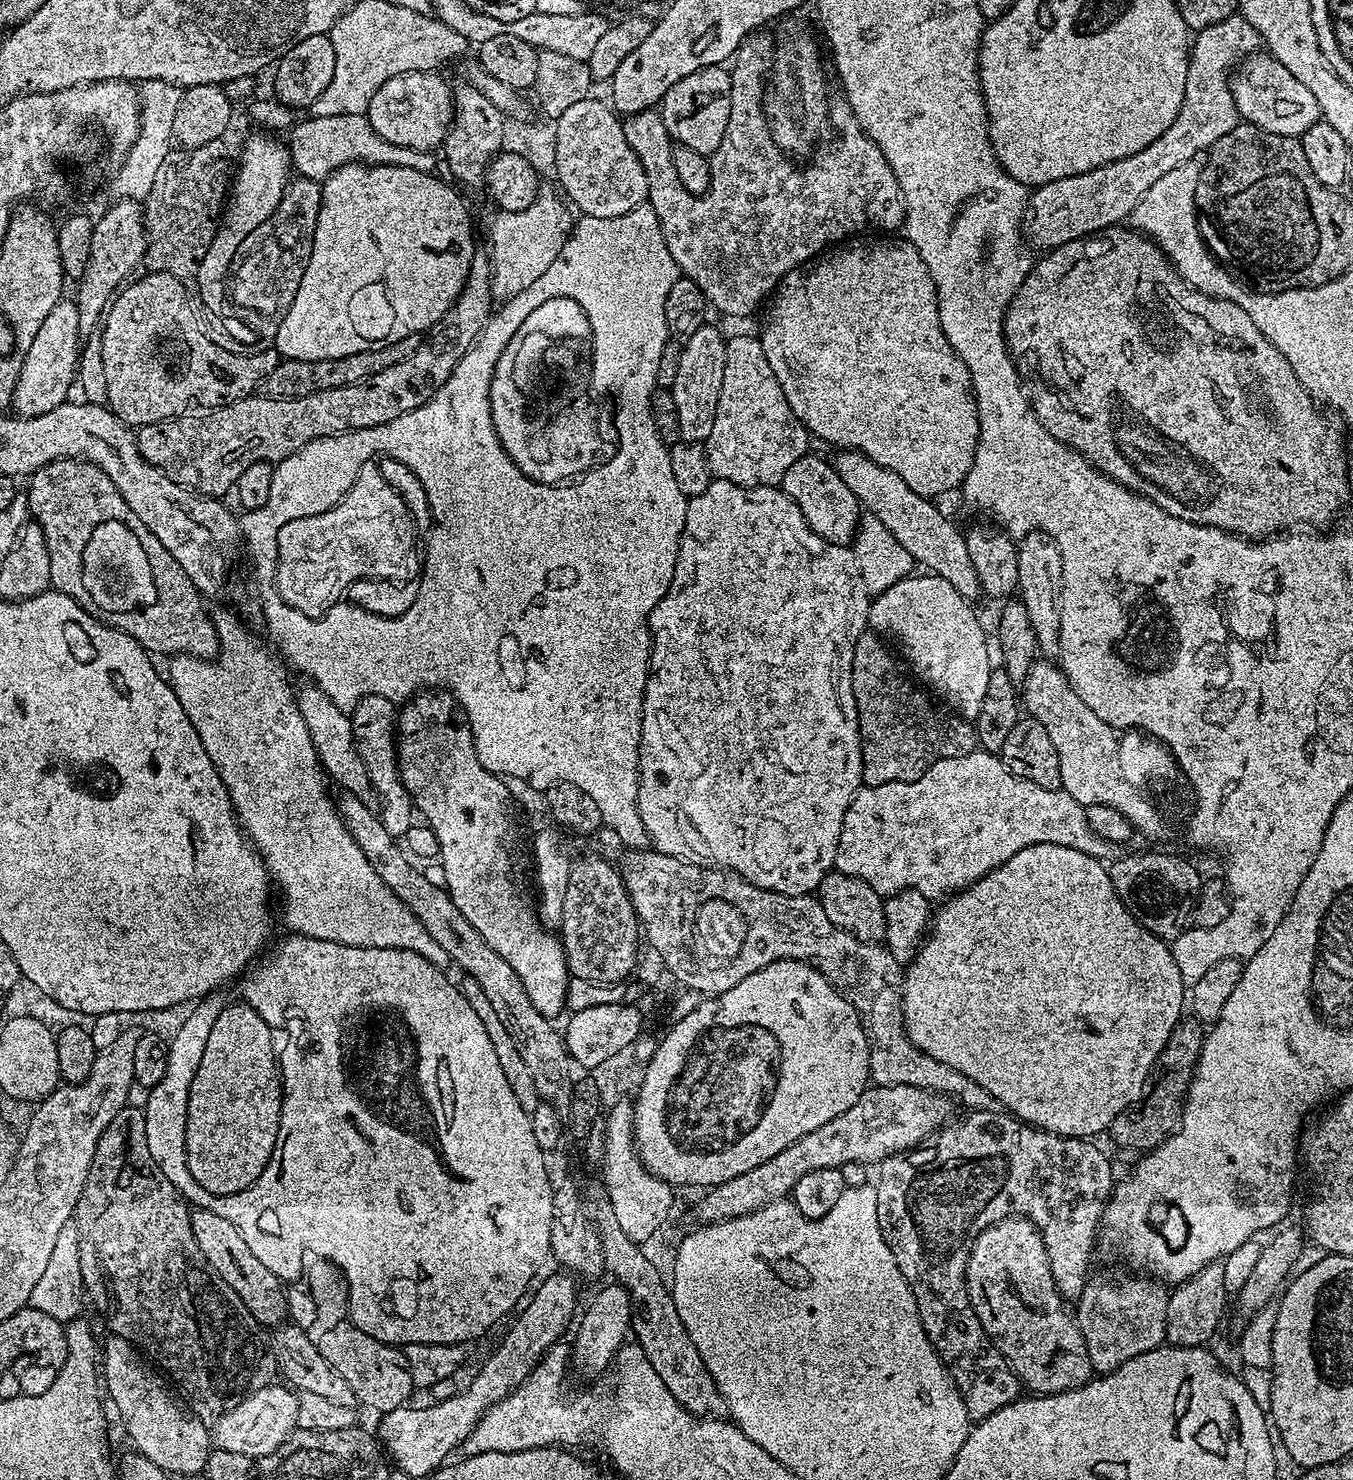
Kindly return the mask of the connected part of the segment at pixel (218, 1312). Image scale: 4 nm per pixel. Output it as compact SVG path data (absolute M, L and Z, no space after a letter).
M129 1106L123 1108L118 1114L114 1114L110 1126L106 1126L106 1130L102 1130L102 1138L98 1138L98 1146L94 1150L94 1162L90 1162L90 1174L86 1178L86 1186L82 1186L82 1194L76 1203L74 1223L77 1236L80 1239L83 1291L89 1301L92 1299L93 1306L108 1319L107 1331L113 1336L121 1336L135 1344L137 1349L146 1354L147 1359L161 1373L168 1372L169 1377L167 1376L167 1379L177 1389L180 1387L188 1395L187 1407L192 1409L192 1413L199 1420L215 1422L222 1414L234 1410L234 1406L238 1406L238 1402L242 1402L244 1397L262 1390L266 1385L277 1379L276 1359L272 1353L270 1336L265 1325L256 1321L254 1314L250 1314L250 1310L246 1310L242 1298L238 1298L238 1294L234 1294L234 1290L230 1290L230 1286L226 1286L223 1280L217 1278L212 1269L208 1267L204 1255L198 1250L198 1242L194 1242L192 1212L188 1201L180 1195L180 1192L174 1186L174 1182L170 1182L166 1178L166 1174L162 1174L162 1170L158 1170L154 1158L150 1158L150 1150L146 1142L146 1118L144 1117L143 1107Z

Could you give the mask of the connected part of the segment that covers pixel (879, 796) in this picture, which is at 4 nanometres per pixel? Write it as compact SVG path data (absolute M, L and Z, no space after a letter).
M977 750L958 758L942 758L916 780L861 786L856 791L842 822L834 868L860 878L885 898L913 888L929 902L940 902L969 888L1002 866L1002 862L1014 858L1018 850L1026 850L1026 846L1070 846L1070 850L1082 850L1082 854L1090 854L1095 860L1107 861L1113 855L1113 845L1090 830L1084 810L1085 805L1074 802L1063 788L1045 790L1043 786L1034 786L1034 782L1026 782L1026 778L1010 774L999 755L991 752Z

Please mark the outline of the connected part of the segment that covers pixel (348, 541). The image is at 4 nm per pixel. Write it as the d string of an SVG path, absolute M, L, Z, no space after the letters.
M369 462L358 470L358 478L354 478L354 486L344 497L330 510L322 514L314 514L306 518L294 518L294 522L286 522L282 530L278 532L278 562L276 563L280 574L280 587L283 588L284 603L289 604L296 612L301 612L313 618L323 618L326 610L330 610L335 604L341 603L342 597L347 593L348 587L356 580L398 580L401 582L409 579L408 572L419 573L422 568L418 559L418 548L416 552L416 540L412 537L412 516L408 513L408 508L404 505L404 500L392 489L392 484L380 473L379 463Z

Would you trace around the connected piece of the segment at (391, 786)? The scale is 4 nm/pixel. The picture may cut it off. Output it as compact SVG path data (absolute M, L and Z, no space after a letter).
M363 696L357 702L355 708L351 709L350 719L352 721L352 738L356 745L356 753L362 758L366 766L366 774L372 783L372 790L376 793L378 801L378 815L382 826L394 837L400 838L405 835L409 827L414 824L414 801L409 796L406 786L400 780L400 765L396 759L396 750L398 747L397 737L394 735L394 724L388 720L380 720L380 716L391 714L394 704L393 701L382 698L381 696Z

